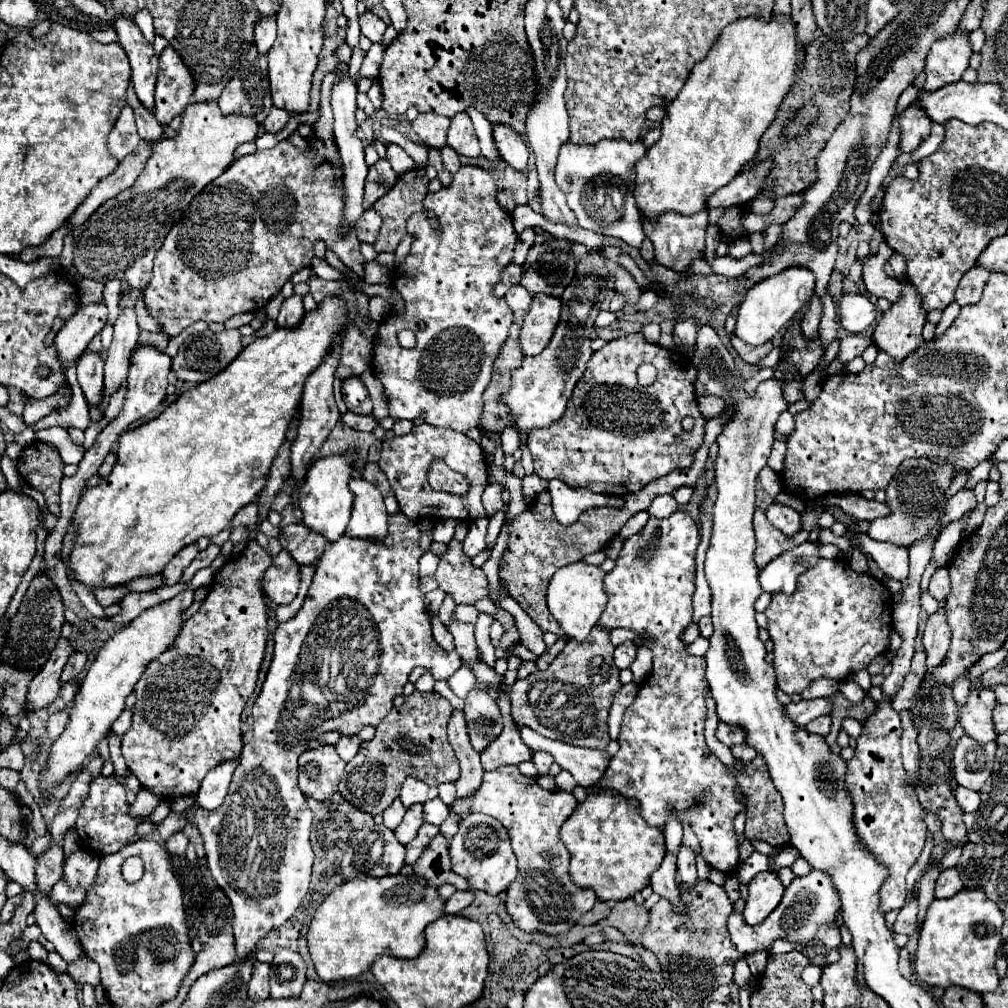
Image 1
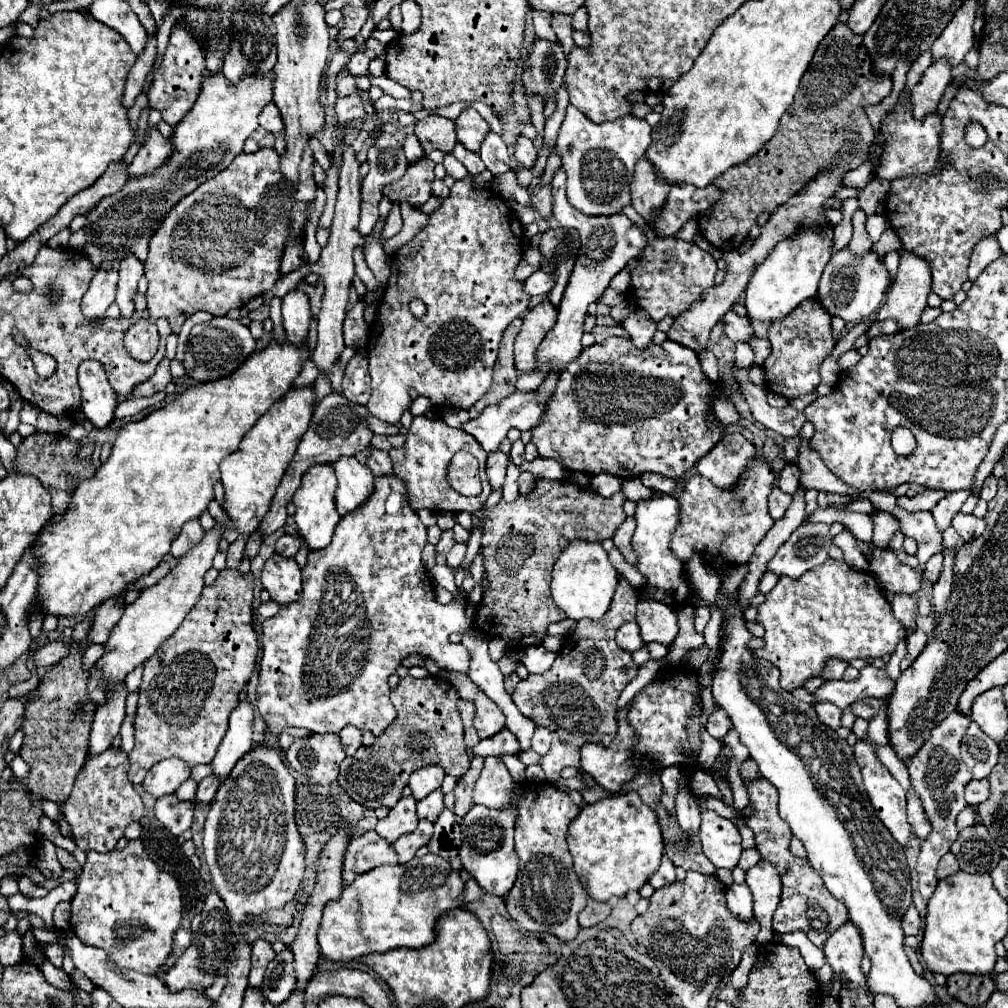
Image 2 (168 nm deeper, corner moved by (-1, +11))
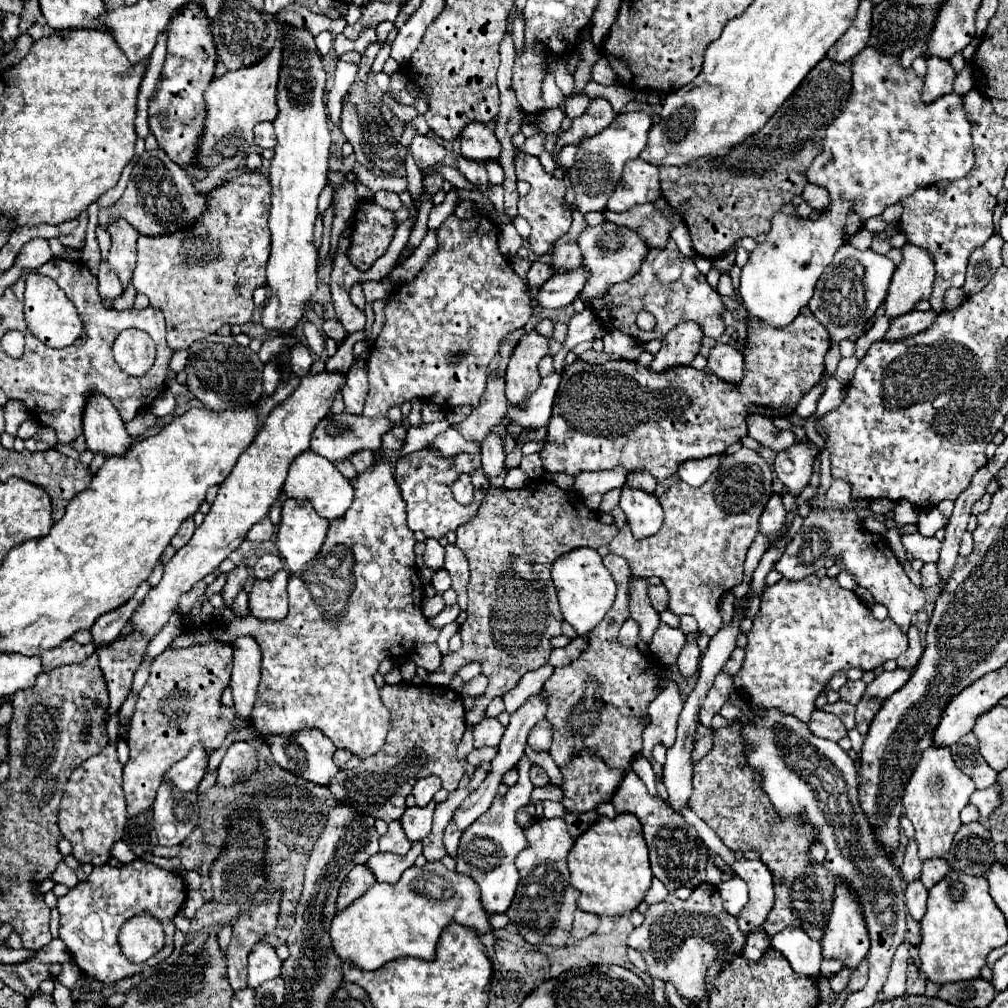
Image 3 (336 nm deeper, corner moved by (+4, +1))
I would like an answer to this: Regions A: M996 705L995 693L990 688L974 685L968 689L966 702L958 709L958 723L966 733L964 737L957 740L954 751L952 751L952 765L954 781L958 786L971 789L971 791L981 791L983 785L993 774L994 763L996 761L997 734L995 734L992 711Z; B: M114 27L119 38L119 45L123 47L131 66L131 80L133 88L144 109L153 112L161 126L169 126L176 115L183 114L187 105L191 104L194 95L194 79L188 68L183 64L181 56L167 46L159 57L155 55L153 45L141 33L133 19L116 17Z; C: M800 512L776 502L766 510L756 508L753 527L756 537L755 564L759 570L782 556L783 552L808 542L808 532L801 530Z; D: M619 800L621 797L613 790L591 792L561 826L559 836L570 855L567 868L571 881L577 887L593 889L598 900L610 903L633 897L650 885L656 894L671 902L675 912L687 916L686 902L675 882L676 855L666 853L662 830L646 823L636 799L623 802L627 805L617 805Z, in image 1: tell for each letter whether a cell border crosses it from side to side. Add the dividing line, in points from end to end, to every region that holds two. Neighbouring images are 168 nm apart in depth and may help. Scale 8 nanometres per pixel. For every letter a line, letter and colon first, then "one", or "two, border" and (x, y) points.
A: two, border (965, 734), (983, 742), (995, 741)
B: two, border (158, 57), (155, 85), (153, 112)
C: two, border (764, 510), (766, 518), (780, 531), (792, 535), (800, 530)
D: two, border (666, 853), (662, 861), (649, 876), (649, 884)

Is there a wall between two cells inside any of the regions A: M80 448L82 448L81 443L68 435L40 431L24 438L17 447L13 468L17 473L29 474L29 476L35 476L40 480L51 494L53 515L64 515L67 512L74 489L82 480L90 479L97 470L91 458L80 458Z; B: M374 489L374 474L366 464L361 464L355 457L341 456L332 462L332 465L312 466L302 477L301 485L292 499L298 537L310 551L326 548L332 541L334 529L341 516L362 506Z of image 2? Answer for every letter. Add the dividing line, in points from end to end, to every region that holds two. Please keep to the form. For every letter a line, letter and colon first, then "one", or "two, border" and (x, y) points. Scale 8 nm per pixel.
A: one
B: two, border (332, 465), (332, 473), (336, 478), (336, 487), (332, 492), (332, 499), (340, 517)

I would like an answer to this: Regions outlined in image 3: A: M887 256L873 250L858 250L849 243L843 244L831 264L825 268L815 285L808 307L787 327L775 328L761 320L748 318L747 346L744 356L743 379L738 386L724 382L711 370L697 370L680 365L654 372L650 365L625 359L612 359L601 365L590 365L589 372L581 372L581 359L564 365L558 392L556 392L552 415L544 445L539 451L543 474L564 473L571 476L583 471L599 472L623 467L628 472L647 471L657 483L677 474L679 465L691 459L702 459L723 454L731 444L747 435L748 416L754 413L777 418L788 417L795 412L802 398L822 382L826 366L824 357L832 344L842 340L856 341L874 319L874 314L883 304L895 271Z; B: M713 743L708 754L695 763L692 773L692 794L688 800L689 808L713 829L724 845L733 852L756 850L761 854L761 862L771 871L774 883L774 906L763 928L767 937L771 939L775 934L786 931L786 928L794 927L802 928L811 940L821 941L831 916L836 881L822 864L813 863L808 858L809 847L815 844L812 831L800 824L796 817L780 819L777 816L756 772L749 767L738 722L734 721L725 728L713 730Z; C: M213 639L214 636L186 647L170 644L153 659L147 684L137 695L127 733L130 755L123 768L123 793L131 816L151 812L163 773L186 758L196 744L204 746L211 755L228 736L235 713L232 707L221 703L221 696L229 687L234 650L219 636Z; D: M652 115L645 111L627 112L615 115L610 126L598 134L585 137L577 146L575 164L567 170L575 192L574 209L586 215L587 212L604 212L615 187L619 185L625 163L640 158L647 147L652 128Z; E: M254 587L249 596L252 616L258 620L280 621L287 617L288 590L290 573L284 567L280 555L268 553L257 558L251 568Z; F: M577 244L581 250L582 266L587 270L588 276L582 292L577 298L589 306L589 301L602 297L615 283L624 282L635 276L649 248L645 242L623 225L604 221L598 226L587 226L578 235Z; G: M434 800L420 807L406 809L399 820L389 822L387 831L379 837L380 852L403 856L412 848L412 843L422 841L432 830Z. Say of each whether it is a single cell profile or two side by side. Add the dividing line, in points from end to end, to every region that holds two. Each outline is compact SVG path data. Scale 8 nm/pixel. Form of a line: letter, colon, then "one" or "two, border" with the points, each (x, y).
A: two, border (808, 306), (811, 313), (826, 330), (832, 343)
B: one
C: one
D: one
E: two, border (284, 568), (279, 569), (269, 577), (255, 579)
F: one
G: two, border (400, 818), (403, 833), (411, 843)

